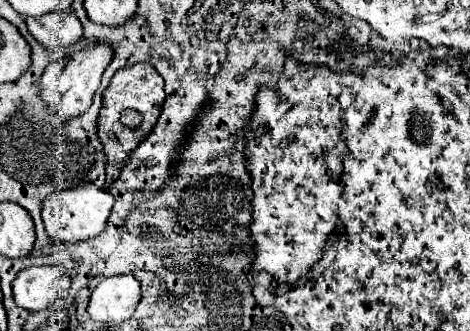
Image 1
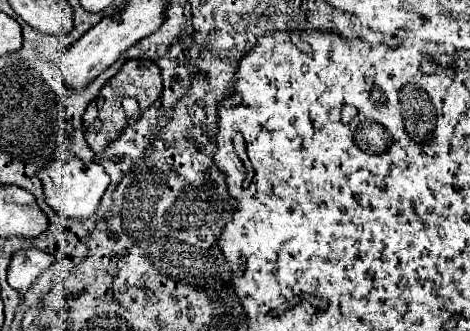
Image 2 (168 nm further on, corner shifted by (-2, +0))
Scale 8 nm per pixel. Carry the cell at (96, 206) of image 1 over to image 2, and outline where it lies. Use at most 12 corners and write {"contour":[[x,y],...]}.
{"contour":[[71,154],[39,172],[45,200],[65,218],[87,220],[109,176]]}

